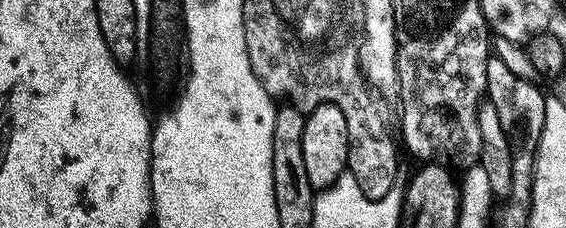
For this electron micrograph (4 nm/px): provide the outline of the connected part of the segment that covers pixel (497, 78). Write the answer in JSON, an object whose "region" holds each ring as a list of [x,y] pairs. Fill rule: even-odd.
{"region":[[[496,56],[490,57],[487,64],[487,84],[485,92],[488,105],[495,108],[499,116],[499,125],[503,128],[503,136],[507,136],[507,144],[511,148],[513,165],[525,176],[533,173],[533,160],[537,157],[539,136],[544,128],[544,110],[546,95],[541,95],[541,90],[536,81],[529,81],[515,76]]]}

